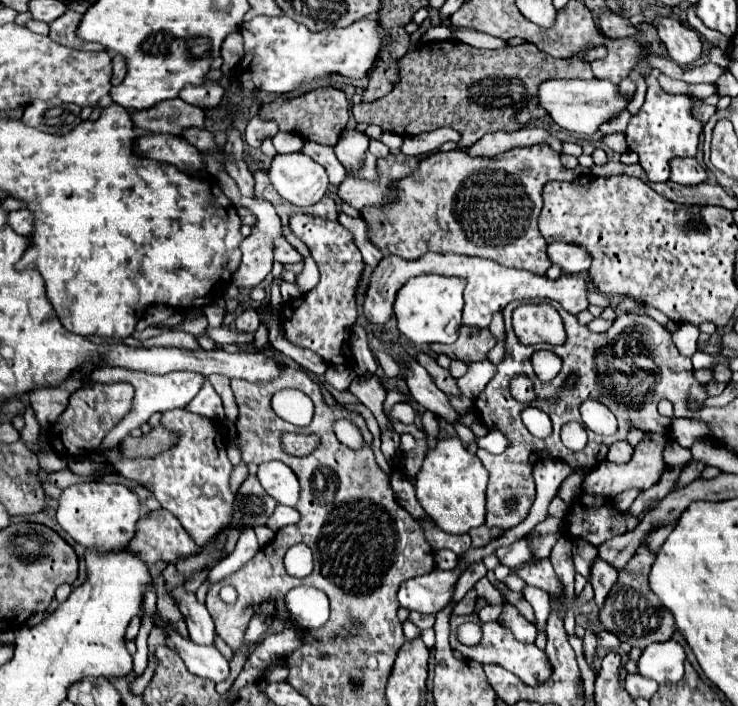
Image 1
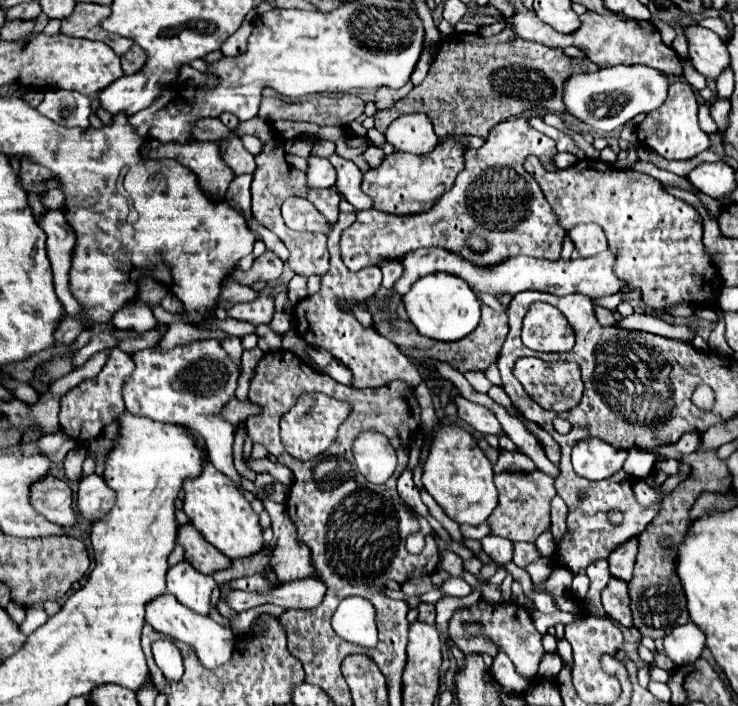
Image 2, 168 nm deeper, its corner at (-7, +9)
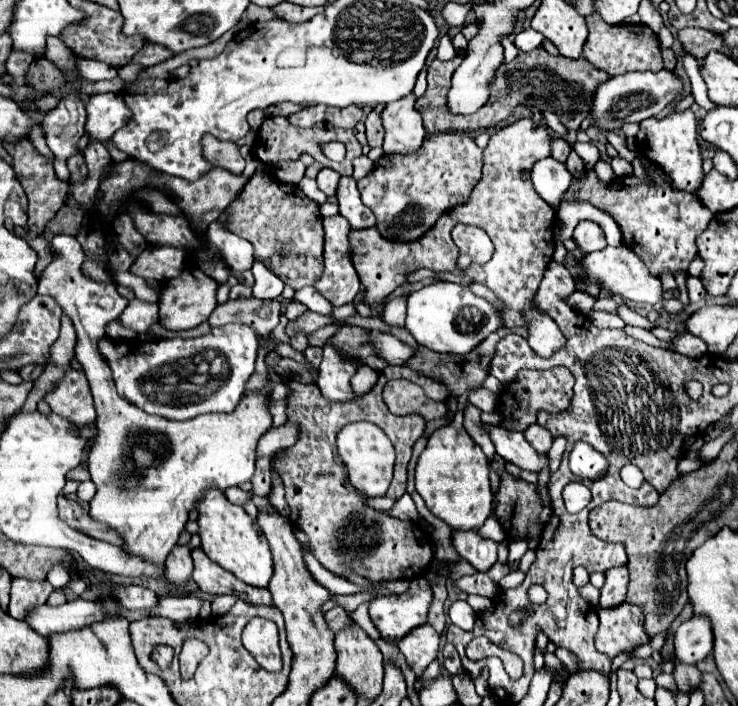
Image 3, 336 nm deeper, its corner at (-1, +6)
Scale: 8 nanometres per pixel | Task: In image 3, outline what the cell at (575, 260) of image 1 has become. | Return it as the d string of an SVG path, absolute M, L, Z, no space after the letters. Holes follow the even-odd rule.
M584 220L584 222L580 222L580 224L576 226L576 230L574 230L574 242L576 242L586 254L606 248L606 238L604 238L602 228L600 228L596 222L590 222L590 220Z

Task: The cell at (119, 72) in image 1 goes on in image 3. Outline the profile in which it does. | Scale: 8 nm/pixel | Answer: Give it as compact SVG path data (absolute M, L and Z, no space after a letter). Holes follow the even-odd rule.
M144 44L142 52L138 52L132 58L132 62L134 64L142 64L142 66L156 66L156 64L160 64L160 62L172 58L172 56L174 56L174 52L162 48L160 44Z

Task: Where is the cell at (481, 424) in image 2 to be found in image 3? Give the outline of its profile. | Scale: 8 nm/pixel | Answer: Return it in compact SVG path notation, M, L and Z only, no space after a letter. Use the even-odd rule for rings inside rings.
M484 426L490 436L492 442L496 446L496 452L506 460L516 464L518 468L530 470L530 472L540 472L544 468L548 468L548 456L546 454L538 454L524 438L522 432L510 432L498 426Z

